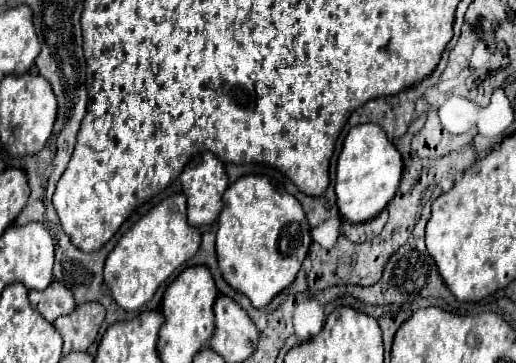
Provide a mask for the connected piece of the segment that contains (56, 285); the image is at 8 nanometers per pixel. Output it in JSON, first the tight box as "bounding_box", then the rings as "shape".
{"bounding_box":[30,282,76,322],"shape":[[[52,282],[46,290],[30,292],[30,304],[48,322],[54,322],[58,316],[70,314],[76,308],[72,292],[60,282]]]}

